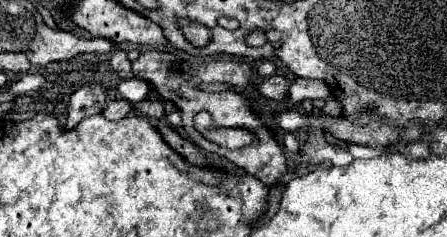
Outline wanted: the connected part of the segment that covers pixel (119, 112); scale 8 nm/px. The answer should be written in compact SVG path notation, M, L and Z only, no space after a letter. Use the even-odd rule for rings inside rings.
M114 100L114 102L110 102L110 104L104 108L102 116L104 116L106 120L118 122L118 120L122 120L130 110L132 110L132 104L130 104L130 102L126 102L126 100Z

